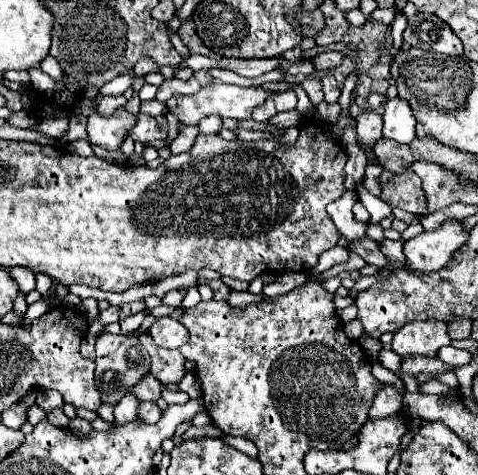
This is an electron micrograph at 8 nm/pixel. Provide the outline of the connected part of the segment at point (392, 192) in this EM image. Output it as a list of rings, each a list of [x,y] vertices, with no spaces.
[[[402,172],[382,186],[380,200],[388,202],[392,208],[402,208],[412,214],[426,214],[426,196],[422,190],[422,180],[414,172]]]

